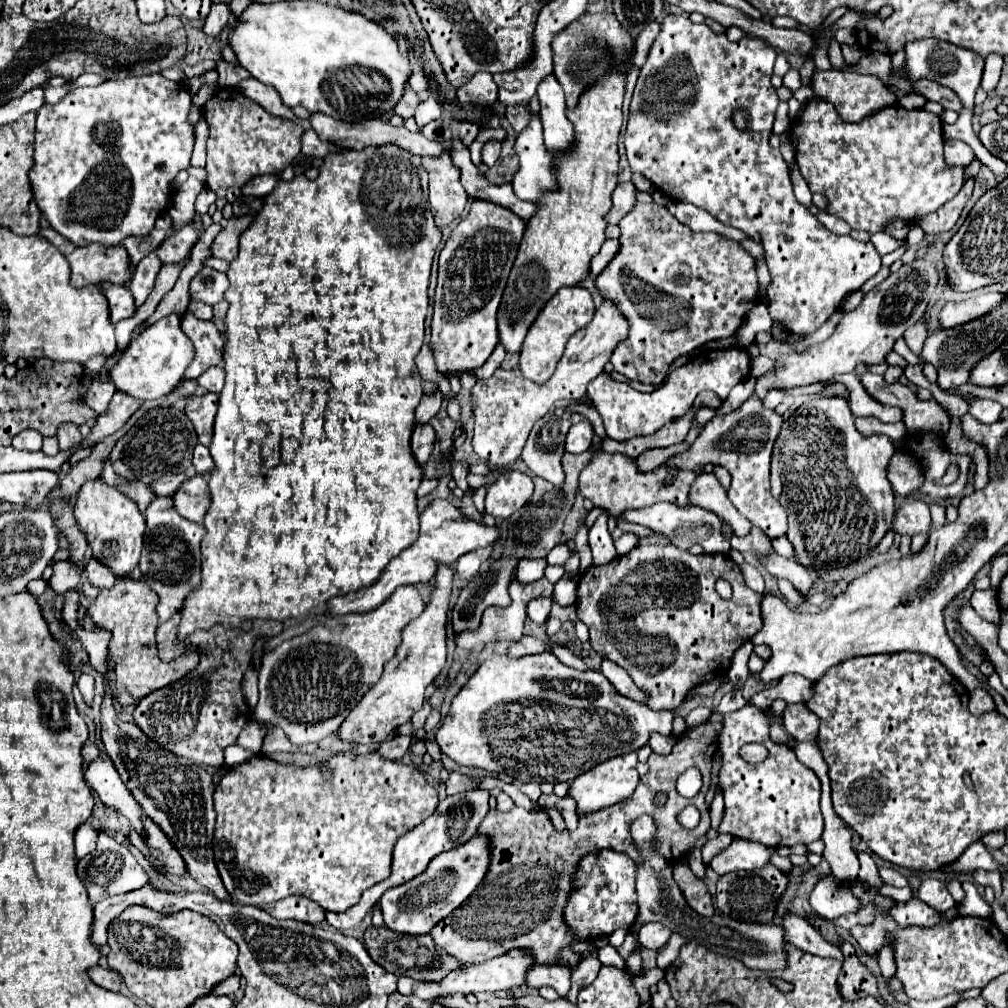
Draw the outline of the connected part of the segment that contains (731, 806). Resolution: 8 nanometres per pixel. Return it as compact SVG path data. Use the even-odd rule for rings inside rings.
M751 702L737 712L725 714L725 728L719 738L719 750L723 754L719 782L725 796L725 816L719 834L761 842L771 848L811 844L823 834L823 816L819 808L821 782L813 770L797 760L789 746L771 742L767 726L763 710ZM747 742L765 744L769 756L757 764L745 762L739 756L739 748Z

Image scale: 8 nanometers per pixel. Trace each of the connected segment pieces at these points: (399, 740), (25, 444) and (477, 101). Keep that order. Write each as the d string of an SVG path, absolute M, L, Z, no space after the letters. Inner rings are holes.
M395 736L393 740L385 740L375 748L375 754L379 754L385 760L401 760L403 754L409 750L411 736Z
M23 430L13 438L13 446L19 450L39 450L43 446L43 436L35 430Z
M485 72L475 74L475 78L471 78L467 84L463 84L457 90L457 100L459 100L459 104L463 104L467 108L491 106L497 100L497 86L493 82L493 76L485 74Z

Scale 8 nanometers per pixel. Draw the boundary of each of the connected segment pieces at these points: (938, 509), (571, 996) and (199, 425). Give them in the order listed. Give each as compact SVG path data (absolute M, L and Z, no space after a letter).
M931 504L931 518L933 518L933 528L945 526L947 524L947 520L945 520L945 506Z
M587 956L587 958L579 964L579 968L571 974L571 976L573 976L573 984L571 984L571 990L569 990L569 994L567 994L567 1000L571 1000L571 1002L575 1004L575 1002L577 1002L577 992L579 992L581 988L589 986L589 984L597 978L599 968L601 968L599 958L597 958L597 956Z
M201 392L187 398L185 414L193 422L199 442L203 446L209 446L213 438L213 420L217 414L217 402L219 402L219 396L211 392Z

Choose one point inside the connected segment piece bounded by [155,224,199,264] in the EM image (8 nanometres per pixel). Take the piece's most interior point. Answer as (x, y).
(174, 249)

